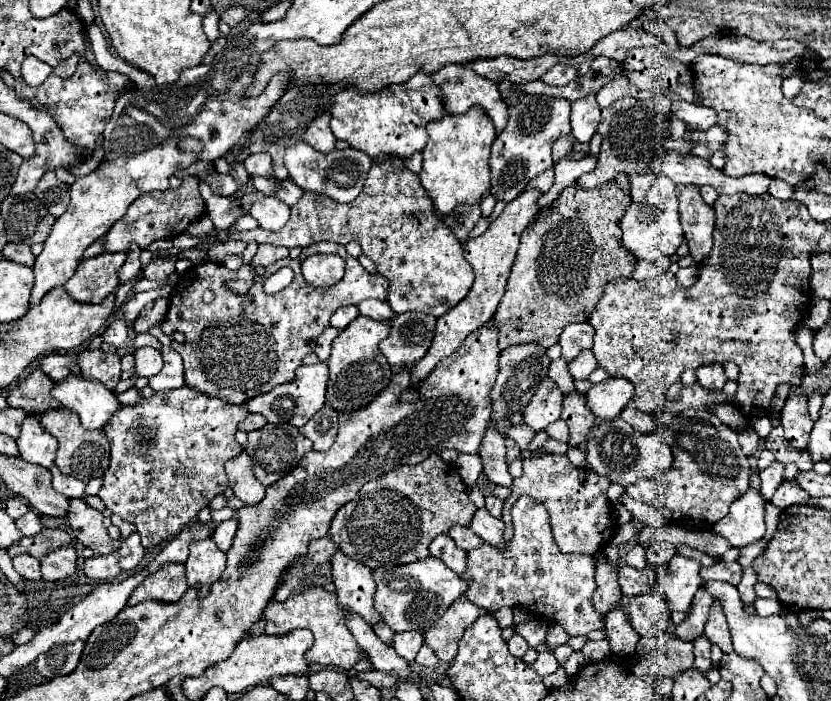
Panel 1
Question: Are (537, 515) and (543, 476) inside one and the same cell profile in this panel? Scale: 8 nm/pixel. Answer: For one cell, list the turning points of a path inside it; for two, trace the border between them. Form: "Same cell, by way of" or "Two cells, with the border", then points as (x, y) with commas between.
Two cells, with the border (514, 530), (514, 523), (512, 523), (510, 515), (511, 508), (521, 496), (527, 495), (542, 502), (543, 506), (547, 509), (554, 531), (554, 538)

